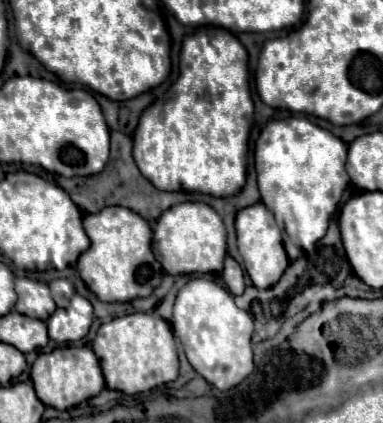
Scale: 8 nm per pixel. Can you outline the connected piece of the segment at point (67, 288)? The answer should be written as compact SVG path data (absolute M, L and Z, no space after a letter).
M54 279L50 281L50 291L58 307L66 307L70 297L74 295L74 285L68 279Z

